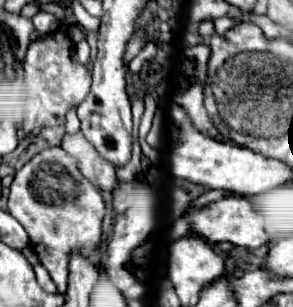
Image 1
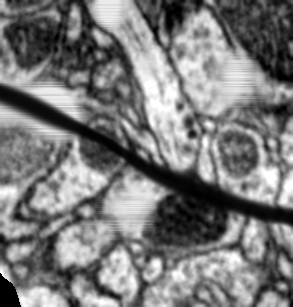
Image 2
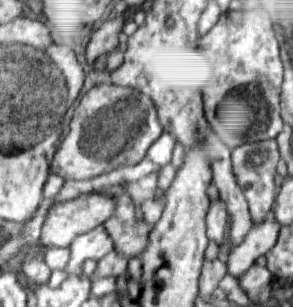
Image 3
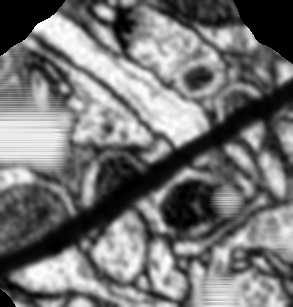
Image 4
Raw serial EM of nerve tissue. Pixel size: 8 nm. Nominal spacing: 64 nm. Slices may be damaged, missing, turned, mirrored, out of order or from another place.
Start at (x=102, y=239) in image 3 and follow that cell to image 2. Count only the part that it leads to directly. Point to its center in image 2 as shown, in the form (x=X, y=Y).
(x=118, y=272)

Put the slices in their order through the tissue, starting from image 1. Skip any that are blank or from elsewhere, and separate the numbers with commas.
1, 2, 4, 3

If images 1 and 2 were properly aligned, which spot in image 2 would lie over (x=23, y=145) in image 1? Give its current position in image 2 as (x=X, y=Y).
(x=250, y=113)

